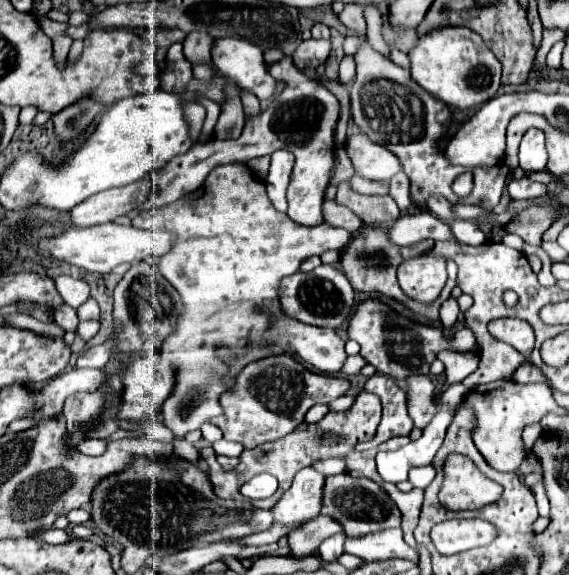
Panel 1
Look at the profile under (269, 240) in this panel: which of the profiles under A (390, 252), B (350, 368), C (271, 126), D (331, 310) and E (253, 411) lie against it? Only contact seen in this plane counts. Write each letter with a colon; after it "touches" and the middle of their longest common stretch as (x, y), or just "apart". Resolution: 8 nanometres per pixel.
A: touches (346, 244)
B: touches (343, 365)
C: touches (168, 203)
D: touches (289, 315)
E: touches (306, 364)

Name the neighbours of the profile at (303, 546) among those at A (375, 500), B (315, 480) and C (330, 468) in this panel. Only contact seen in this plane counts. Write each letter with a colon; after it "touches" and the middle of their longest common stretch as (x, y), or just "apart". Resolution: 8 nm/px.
A: touches (335, 520)
B: touches (312, 518)
C: apart

